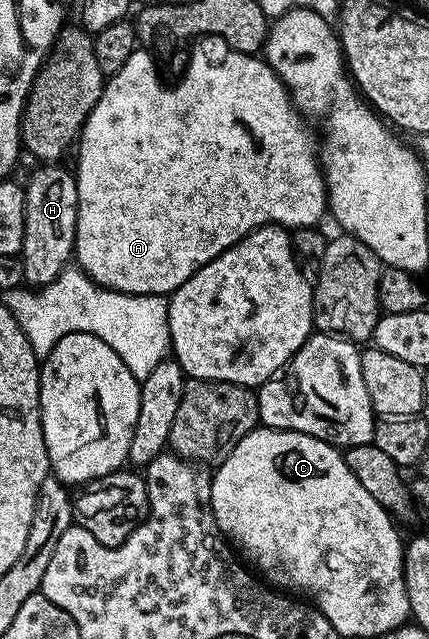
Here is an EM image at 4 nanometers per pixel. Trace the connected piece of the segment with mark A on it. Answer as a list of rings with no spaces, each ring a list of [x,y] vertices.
[[[138,48],[131,56],[131,60],[127,60],[127,64],[123,64],[123,68],[119,68],[117,74],[112,75],[106,81],[105,90],[99,96],[99,104],[95,104],[95,108],[91,112],[91,116],[87,116],[85,125],[81,128],[79,135],[79,145],[77,150],[77,166],[75,165],[75,177],[77,179],[77,244],[75,247],[75,262],[80,269],[89,275],[89,279],[97,282],[101,286],[106,286],[108,290],[118,290],[124,294],[164,294],[172,295],[174,290],[178,290],[183,283],[191,277],[195,272],[199,272],[199,268],[203,268],[211,260],[218,258],[224,250],[229,250],[234,246],[240,238],[246,238],[253,230],[258,230],[261,226],[270,224],[282,228],[300,228],[302,226],[316,227],[317,221],[327,214],[327,195],[325,193],[325,175],[321,172],[321,163],[319,161],[319,146],[315,141],[315,134],[312,129],[308,130],[306,119],[302,117],[296,106],[293,105],[293,99],[289,97],[289,89],[281,82],[281,78],[272,70],[269,63],[264,57],[257,54],[244,54],[238,50],[222,49],[222,54],[218,58],[212,58],[205,50],[197,50],[189,58],[189,67],[185,70],[185,75],[181,78],[178,86],[164,86],[161,78],[157,75],[157,66],[154,55],[148,49]]]

